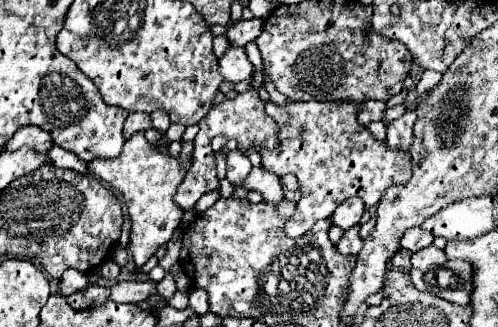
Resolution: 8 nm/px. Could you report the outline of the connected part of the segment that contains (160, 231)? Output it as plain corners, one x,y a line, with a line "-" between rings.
133,133
133,137
127,139
123,153
119,157
113,157
113,159
99,157
99,161
91,161
87,169
89,169
89,175
109,183
127,201
129,217
133,221
127,247
133,253
135,269
141,269
145,261
155,253
155,249
159,245
165,245
171,239
171,235
181,223
183,209
175,205
173,197
185,177
185,171
179,167
179,161
175,157
157,151
145,139
143,133

